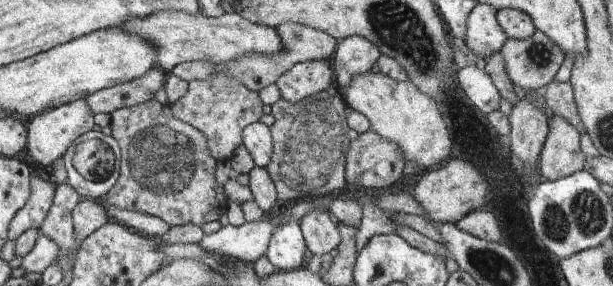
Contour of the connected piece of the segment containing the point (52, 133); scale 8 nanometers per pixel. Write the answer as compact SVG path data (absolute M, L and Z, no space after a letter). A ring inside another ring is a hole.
M78 99L58 108L47 109L40 115L34 116L28 126L28 152L30 152L30 156L42 166L50 166L55 163L72 146L78 136L82 136L94 128L94 115L95 113L92 112L91 105L87 100Z

